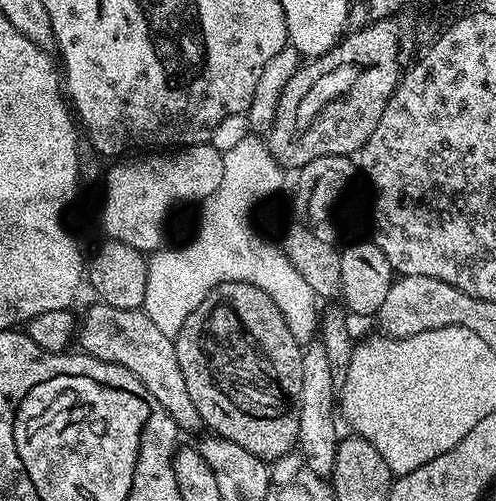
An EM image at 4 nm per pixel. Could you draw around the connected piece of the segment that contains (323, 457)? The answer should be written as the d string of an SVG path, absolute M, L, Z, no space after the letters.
M313 341L303 348L302 357L302 405L298 425L298 450L304 456L309 472L321 477L331 476L336 456L336 419L338 423L338 391L330 377L329 358L319 341Z

